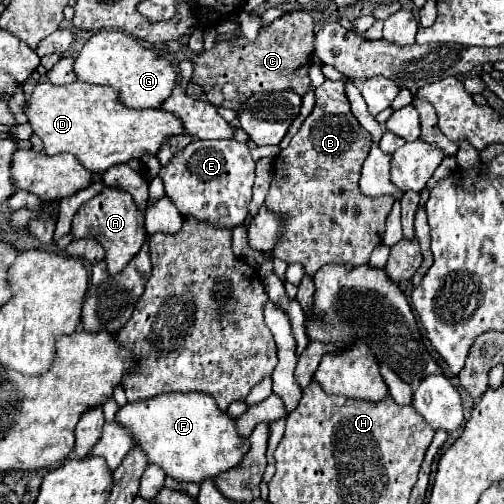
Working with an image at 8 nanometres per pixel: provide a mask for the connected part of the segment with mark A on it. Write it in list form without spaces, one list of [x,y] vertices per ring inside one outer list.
[[[103,188],[103,192],[99,196],[85,202],[73,218],[71,234],[75,238],[97,238],[99,244],[103,244],[103,248],[107,252],[105,254],[107,270],[111,276],[121,272],[131,262],[131,258],[141,250],[141,246],[147,238],[143,216],[137,210],[133,198],[127,192],[121,192],[117,188]]]

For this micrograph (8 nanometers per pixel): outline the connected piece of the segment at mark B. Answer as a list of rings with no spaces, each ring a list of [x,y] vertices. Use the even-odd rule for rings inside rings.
[[[325,80],[315,88],[317,104],[291,144],[275,158],[275,174],[265,206],[287,220],[273,256],[291,264],[299,262],[307,276],[325,264],[361,266],[369,262],[375,246],[383,242],[385,218],[393,196],[369,198],[359,190],[361,166],[371,148],[371,134],[351,114],[345,80]]]

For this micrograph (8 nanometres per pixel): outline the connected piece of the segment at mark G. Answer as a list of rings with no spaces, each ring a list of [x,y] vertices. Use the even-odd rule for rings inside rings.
[[[111,30],[95,32],[85,42],[75,60],[75,74],[81,82],[119,90],[121,102],[131,108],[159,108],[171,96],[171,90],[177,84],[175,66],[167,58],[155,54],[155,50],[145,48],[137,38]]]

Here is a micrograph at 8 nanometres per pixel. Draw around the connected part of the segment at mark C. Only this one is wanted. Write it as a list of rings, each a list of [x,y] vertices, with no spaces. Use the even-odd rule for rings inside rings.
[[[295,10],[273,20],[269,26],[261,26],[255,42],[249,42],[243,34],[237,34],[231,40],[219,40],[213,50],[195,54],[193,60],[193,82],[203,86],[207,100],[213,106],[241,110],[241,104],[255,92],[283,92],[293,90],[303,96],[311,88],[309,66],[313,54],[313,18],[305,10]],[[227,86],[233,86],[235,92],[229,94]]]

